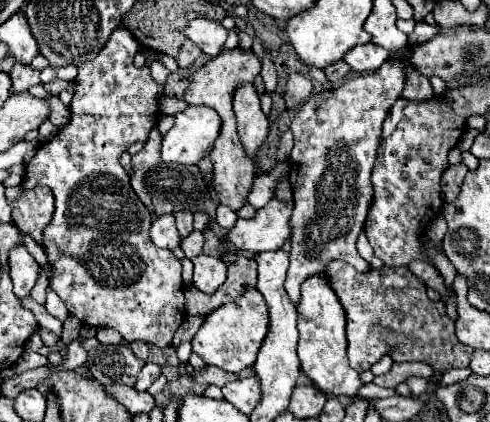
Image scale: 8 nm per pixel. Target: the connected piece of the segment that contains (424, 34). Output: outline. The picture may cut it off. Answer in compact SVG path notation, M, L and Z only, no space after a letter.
M420 22L420 24L416 24L416 28L414 28L414 32L412 34L408 34L408 46L414 46L414 44L424 44L424 42L428 42L434 34L438 34L440 30L438 30L438 24L426 24L426 22Z

